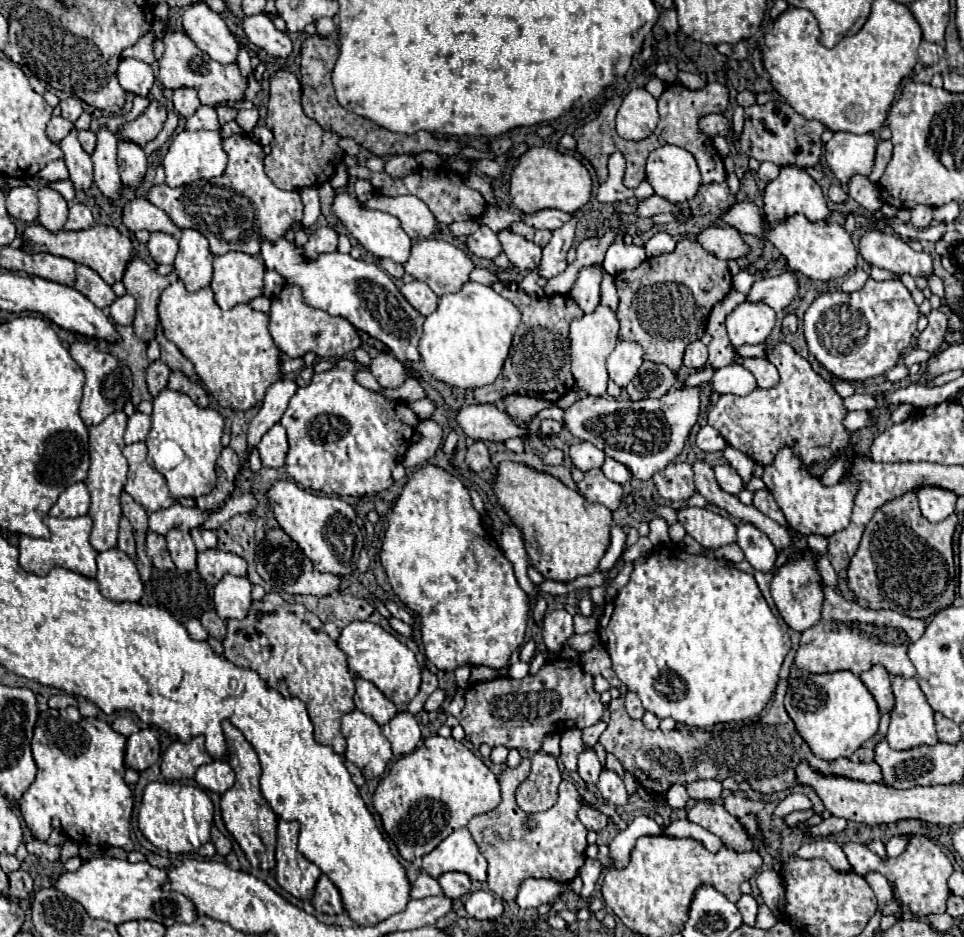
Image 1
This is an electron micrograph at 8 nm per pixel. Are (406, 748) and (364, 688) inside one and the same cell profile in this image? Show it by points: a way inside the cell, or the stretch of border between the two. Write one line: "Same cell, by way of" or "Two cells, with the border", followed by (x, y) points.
Two cells, with the border (381, 727), (384, 727), (390, 720), (392, 720), (392, 718), (396, 716), (396, 714), (399, 713), (400, 710)

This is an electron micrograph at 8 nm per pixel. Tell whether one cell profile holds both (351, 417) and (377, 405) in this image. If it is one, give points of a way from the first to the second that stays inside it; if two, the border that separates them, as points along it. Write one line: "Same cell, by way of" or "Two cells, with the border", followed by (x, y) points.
Same cell, by way of (364, 411)

